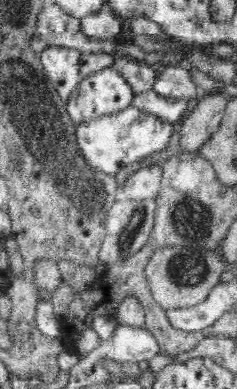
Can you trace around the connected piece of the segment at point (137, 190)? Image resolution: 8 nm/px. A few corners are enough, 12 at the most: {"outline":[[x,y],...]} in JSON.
{"outline":[[161,165],[130,175],[120,191],[130,201],[157,197]]}

